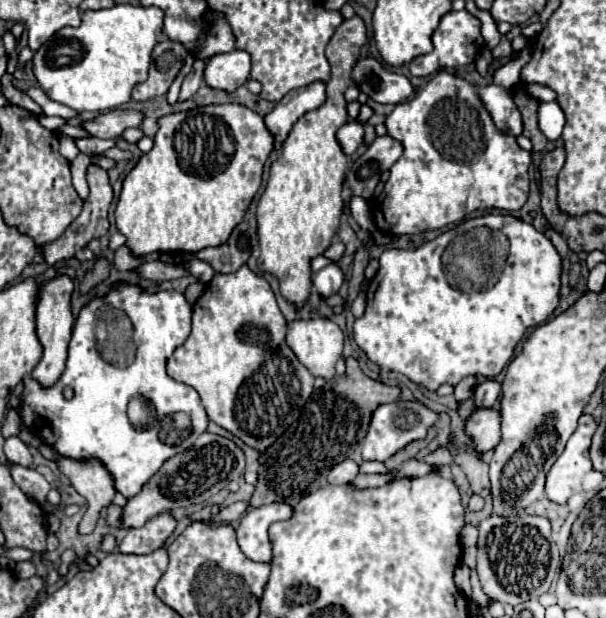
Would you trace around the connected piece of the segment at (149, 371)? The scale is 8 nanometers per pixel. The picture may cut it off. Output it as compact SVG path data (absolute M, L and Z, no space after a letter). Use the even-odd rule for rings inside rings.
M114 284L110 294L104 300L92 300L88 306L82 308L74 330L72 330L72 342L68 350L68 362L62 378L54 388L42 388L36 384L36 380L26 378L24 380L24 400L22 400L22 422L28 426L32 432L36 432L44 440L44 430L52 430L52 438L44 440L50 444L58 454L68 456L68 458L100 458L108 466L110 474L114 479L116 490L127 499L136 496L140 488L160 470L160 466L172 458L178 452L188 450L194 440L206 430L208 426L208 416L204 406L200 404L200 396L192 386L184 386L176 380L172 380L166 374L166 356L174 352L176 346L184 344L184 340L190 334L190 320L192 320L192 308L186 302L184 294L176 290L166 290L166 292L156 292L156 294L146 294L138 286L128 286L128 284ZM72 386L74 388L74 398L66 400L64 398L64 388ZM134 396L146 396L152 406L156 408L158 422L162 422L168 414L176 412L186 412L192 422L192 440L184 440L180 444L168 446L158 438L160 428L144 430L138 432L130 424L126 416L126 406L130 398Z

